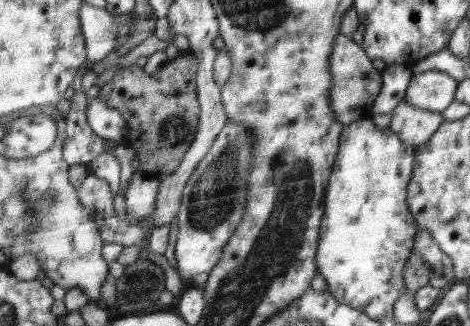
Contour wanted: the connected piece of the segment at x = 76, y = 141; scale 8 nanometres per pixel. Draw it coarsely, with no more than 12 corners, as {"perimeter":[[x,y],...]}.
{"perimeter":[[78,90],[66,116],[62,159],[88,164],[106,152]]}

